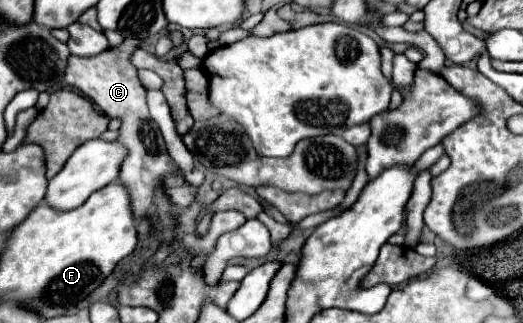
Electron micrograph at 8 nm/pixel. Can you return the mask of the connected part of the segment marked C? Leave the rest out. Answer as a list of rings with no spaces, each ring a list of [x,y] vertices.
[[[125,39],[119,47],[109,47],[103,55],[95,57],[77,57],[69,55],[69,65],[65,69],[65,83],[85,97],[89,97],[107,117],[115,117],[121,121],[117,143],[127,147],[127,159],[123,159],[123,167],[119,171],[121,183],[131,191],[131,205],[135,217],[149,217],[157,227],[173,229],[175,217],[171,215],[171,201],[163,195],[159,187],[159,179],[167,173],[177,171],[177,165],[169,157],[161,131],[157,123],[151,119],[147,109],[147,91],[141,87],[137,79],[137,69],[129,63],[131,53],[139,47],[137,39]]]

